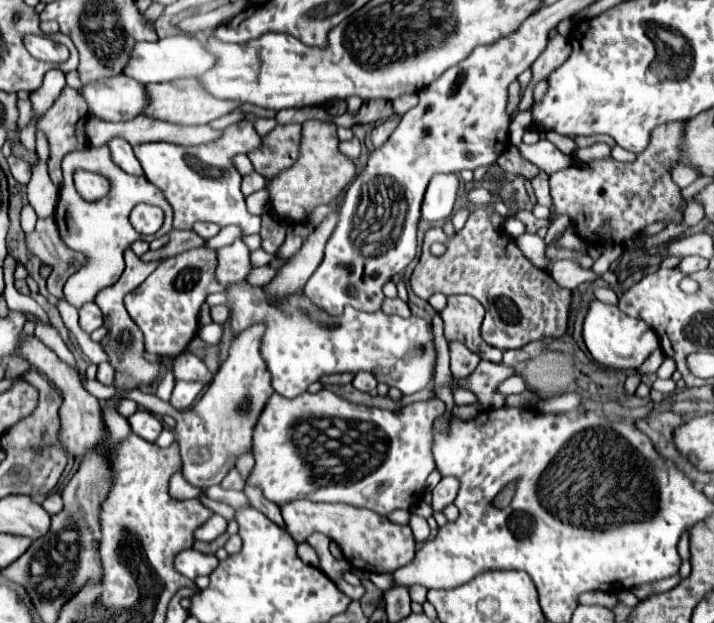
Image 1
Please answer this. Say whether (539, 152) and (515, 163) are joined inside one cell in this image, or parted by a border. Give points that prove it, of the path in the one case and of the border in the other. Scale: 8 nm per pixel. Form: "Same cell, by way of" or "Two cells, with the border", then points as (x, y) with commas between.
Two cells, with the border (518, 146), (519, 150), (521, 150), (522, 157), (525, 157), (528, 161), (531, 161), (534, 165), (536, 165), (536, 167), (539, 167), (541, 172)

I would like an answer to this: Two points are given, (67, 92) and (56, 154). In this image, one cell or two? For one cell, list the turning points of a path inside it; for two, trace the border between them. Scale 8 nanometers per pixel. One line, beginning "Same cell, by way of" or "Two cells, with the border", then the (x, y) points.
Same cell, by way of (61, 123)

